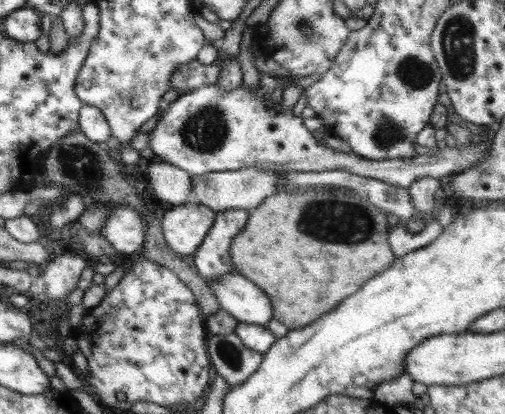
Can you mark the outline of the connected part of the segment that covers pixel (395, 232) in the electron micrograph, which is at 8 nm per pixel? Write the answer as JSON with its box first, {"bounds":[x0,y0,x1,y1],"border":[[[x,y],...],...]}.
{"bounds":[388,218,442,259],"border":[[[429,218],[426,228],[416,234],[408,232],[406,227],[398,224],[389,232],[388,245],[394,251],[396,259],[431,244],[442,232],[442,226],[433,218]]]}

